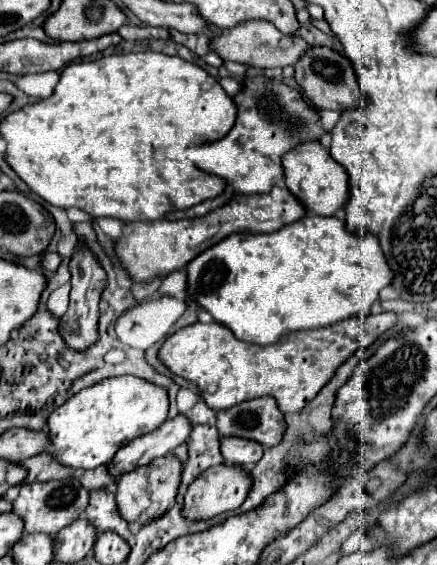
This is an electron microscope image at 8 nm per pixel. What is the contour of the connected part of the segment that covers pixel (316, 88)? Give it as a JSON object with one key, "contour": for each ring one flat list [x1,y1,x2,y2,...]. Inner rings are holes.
{"contour":[[310,47,308,53,294,65,294,79,304,89,306,97,314,103,316,109,332,109,344,113,348,109,362,109,362,89,356,81,354,65,348,57,328,49,328,47]]}

